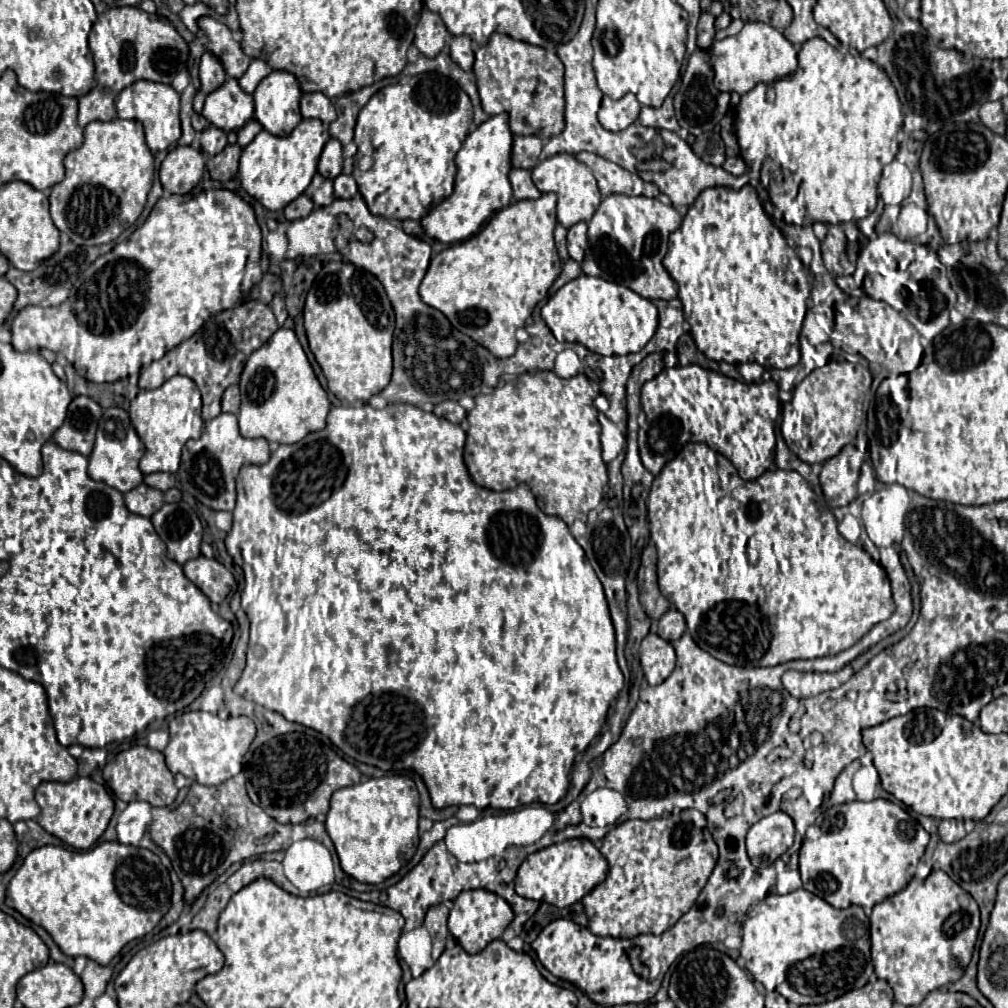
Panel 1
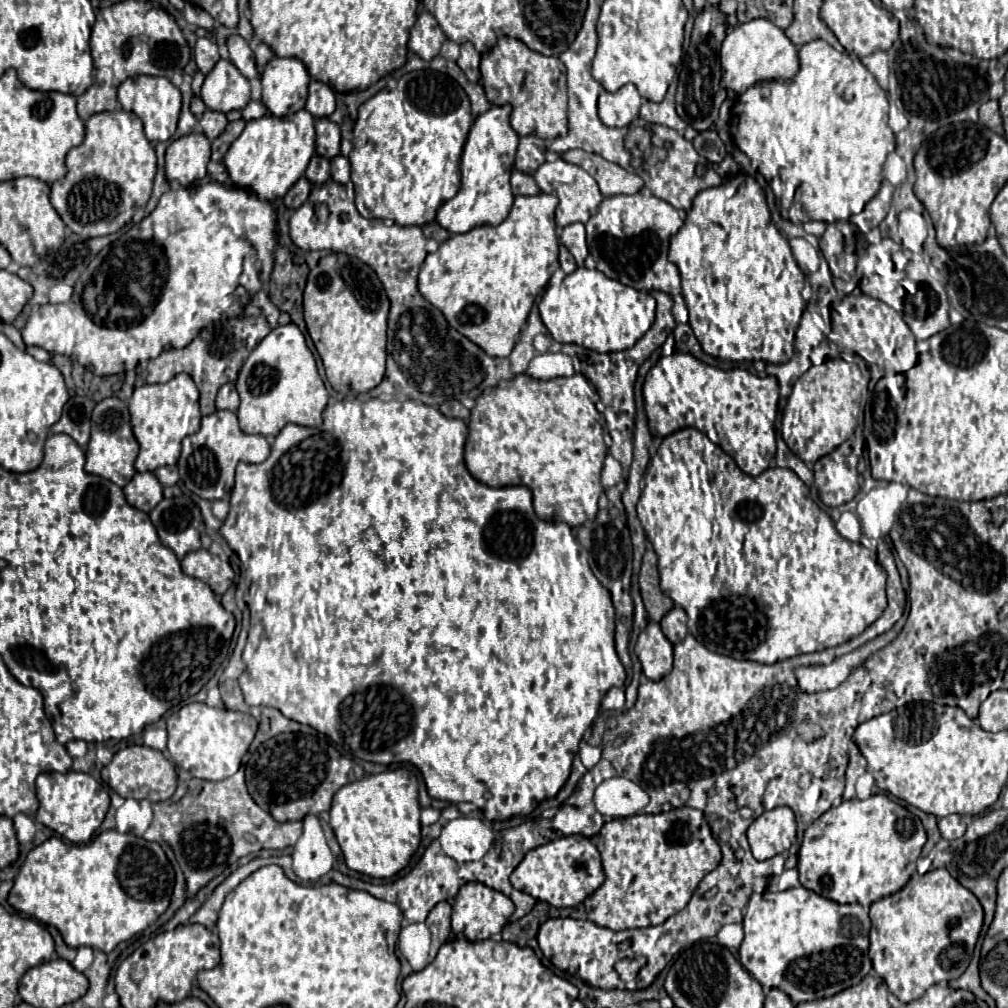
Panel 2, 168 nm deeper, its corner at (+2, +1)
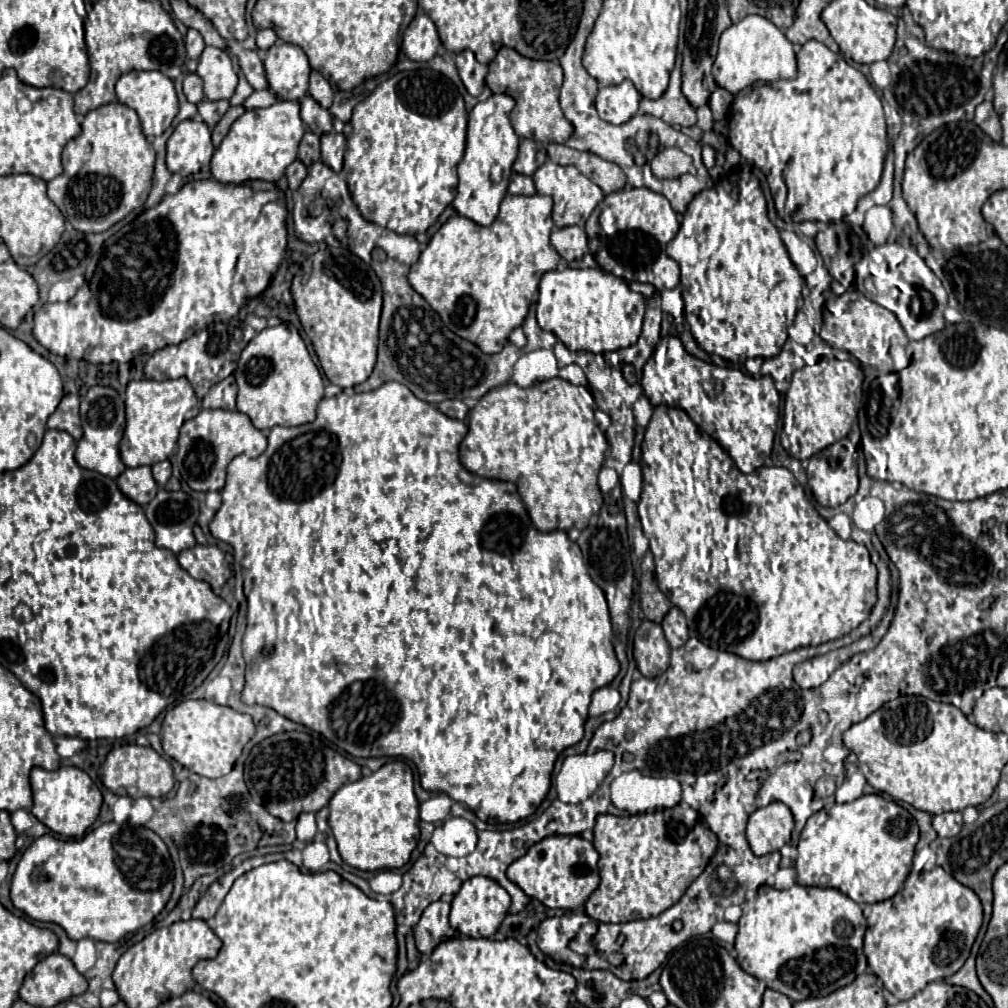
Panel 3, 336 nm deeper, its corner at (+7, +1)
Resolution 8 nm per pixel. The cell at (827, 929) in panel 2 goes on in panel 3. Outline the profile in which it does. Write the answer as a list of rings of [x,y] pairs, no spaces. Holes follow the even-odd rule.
[[[762,885],[752,901],[746,901],[744,913],[738,921],[736,935],[736,961],[738,965],[764,981],[766,987],[784,993],[790,1001],[802,1001],[808,997],[822,997],[840,987],[850,985],[856,975],[864,973],[868,963],[862,951],[866,919],[862,915],[862,907],[854,903],[850,897],[830,887],[804,887],[792,885],[790,889],[774,889]]]

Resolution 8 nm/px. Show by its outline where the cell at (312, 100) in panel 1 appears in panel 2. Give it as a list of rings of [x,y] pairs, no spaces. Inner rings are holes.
[[[311,81],[309,83],[309,97],[307,97],[307,105],[305,109],[315,117],[331,117],[331,113],[335,111],[335,93],[329,85],[319,83],[319,81]]]

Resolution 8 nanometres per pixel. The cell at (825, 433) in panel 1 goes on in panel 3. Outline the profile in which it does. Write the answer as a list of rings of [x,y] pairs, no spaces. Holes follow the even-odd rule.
[[[820,359],[812,367],[793,373],[786,401],[784,401],[781,445],[798,461],[810,459],[814,453],[826,449],[834,441],[848,435],[864,401],[863,372],[853,360]],[[846,363],[846,367],[844,367]],[[846,409],[846,411],[844,411]]]

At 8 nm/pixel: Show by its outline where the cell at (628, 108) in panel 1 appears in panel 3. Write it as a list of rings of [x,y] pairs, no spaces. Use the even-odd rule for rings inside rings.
[[[630,81],[612,87],[600,87],[596,97],[598,115],[614,125],[626,123],[630,117],[634,117],[638,111],[638,103],[640,93],[634,89],[634,85],[630,85]]]

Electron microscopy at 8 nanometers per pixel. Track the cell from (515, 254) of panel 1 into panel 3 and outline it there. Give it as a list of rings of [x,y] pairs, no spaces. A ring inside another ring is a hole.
[[[506,195],[500,203],[500,213],[492,225],[480,227],[478,223],[456,215],[450,217],[428,241],[420,259],[408,273],[408,283],[420,293],[430,307],[440,315],[444,325],[462,339],[476,343],[484,353],[500,353],[514,327],[522,325],[528,315],[538,281],[546,271],[560,263],[560,255],[550,245],[552,233],[552,201],[546,195]]]

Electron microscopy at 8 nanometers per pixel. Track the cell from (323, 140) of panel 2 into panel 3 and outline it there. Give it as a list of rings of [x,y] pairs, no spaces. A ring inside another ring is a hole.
[[[306,95],[300,101],[300,115],[302,121],[306,123],[306,127],[318,135],[330,133],[332,131],[332,115],[328,109],[322,109],[322,105],[318,105],[310,95]]]

